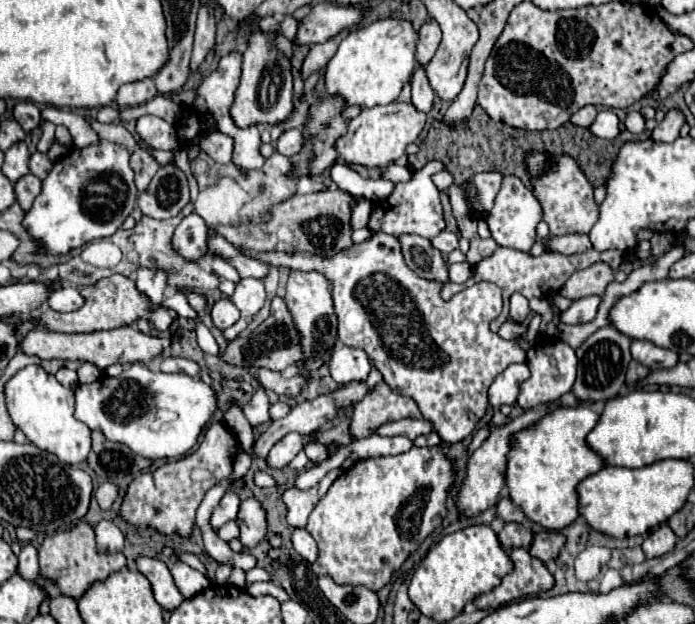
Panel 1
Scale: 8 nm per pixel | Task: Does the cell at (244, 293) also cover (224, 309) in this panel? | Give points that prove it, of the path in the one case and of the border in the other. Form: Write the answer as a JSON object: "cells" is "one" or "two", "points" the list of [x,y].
{"cells":"two","points":[[223,331],[236,324],[240,316],[238,308],[231,302],[230,297]]}

